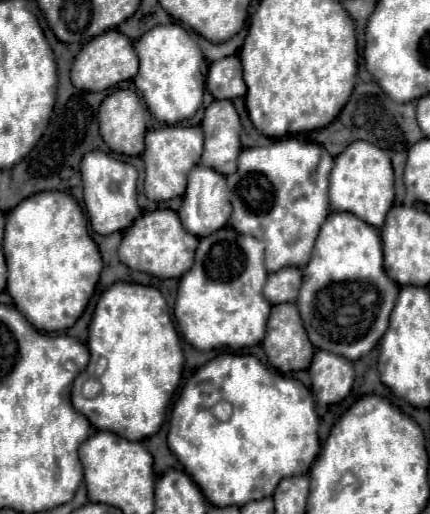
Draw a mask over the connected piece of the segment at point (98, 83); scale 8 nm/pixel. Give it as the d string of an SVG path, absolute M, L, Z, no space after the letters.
M109 29L103 35L97 35L95 39L87 41L83 49L77 53L73 67L71 67L71 83L81 91L105 91L119 81L133 79L137 75L137 55L133 51L131 39L127 39L117 29Z

